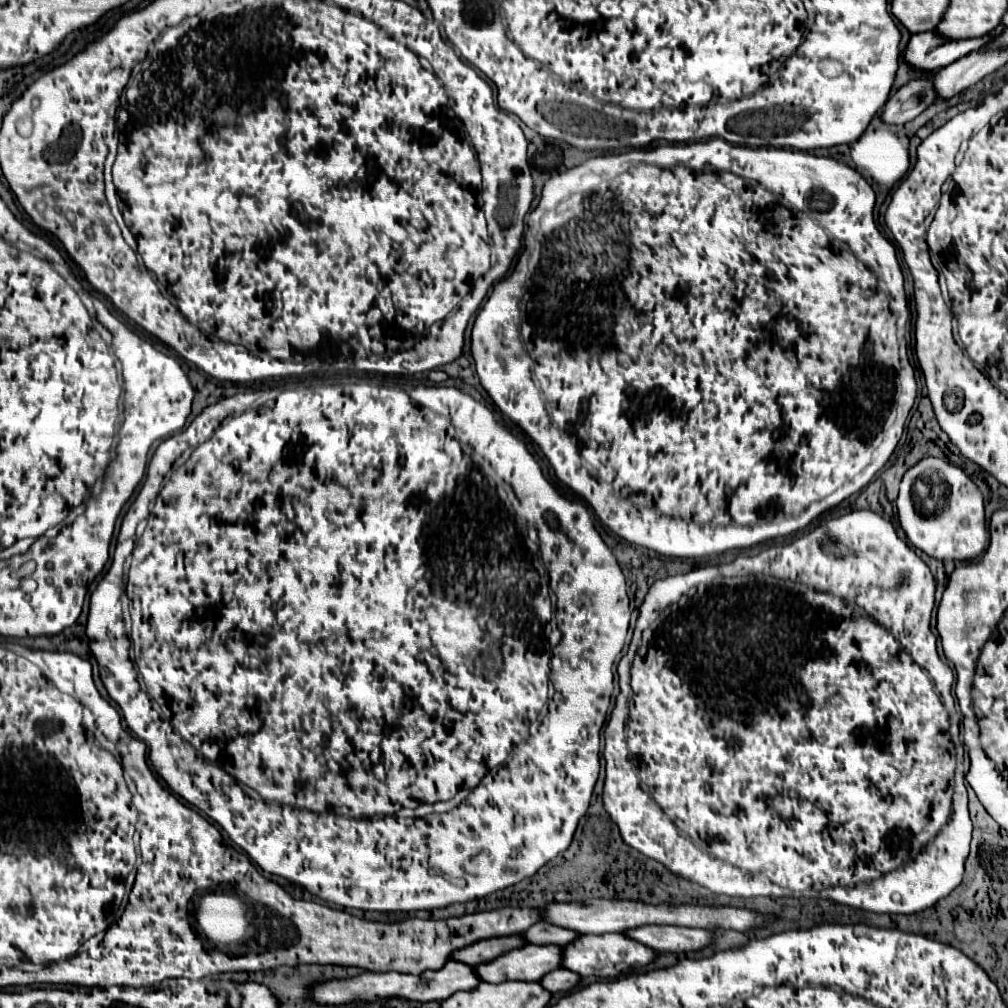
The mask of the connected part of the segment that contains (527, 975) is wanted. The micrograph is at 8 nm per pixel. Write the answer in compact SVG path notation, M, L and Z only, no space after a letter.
M525 945L517 951L509 951L493 963L477 965L481 981L499 983L505 979L541 981L547 973L563 967L563 949L559 945Z

